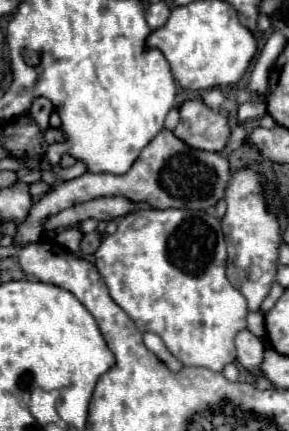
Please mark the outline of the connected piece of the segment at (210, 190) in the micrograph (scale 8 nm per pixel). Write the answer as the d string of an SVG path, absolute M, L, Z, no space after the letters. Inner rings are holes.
M162 129L148 147L140 153L136 163L126 175L110 173L84 173L76 179L64 181L60 185L50 185L50 191L32 205L28 219L16 227L16 243L34 243L42 237L42 223L46 217L56 215L58 211L84 203L98 197L126 197L132 203L148 203L152 209L190 209L204 211L214 207L224 199L226 187L230 181L230 163L224 153L198 151L174 135L170 129Z

